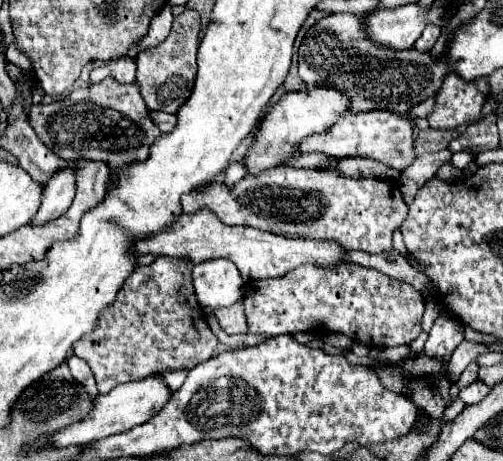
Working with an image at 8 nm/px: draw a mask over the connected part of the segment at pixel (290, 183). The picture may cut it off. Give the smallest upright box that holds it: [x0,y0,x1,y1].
[181,167,407,253]

